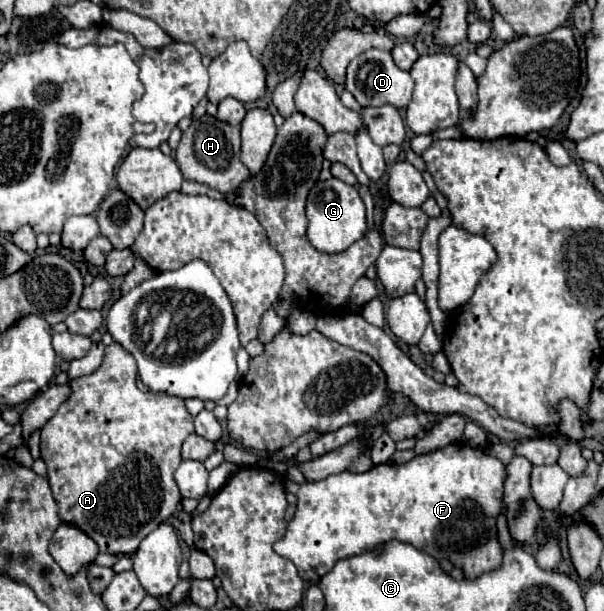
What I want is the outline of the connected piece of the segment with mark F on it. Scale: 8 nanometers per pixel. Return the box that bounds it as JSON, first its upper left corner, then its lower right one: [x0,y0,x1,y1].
[273,443,505,583]

